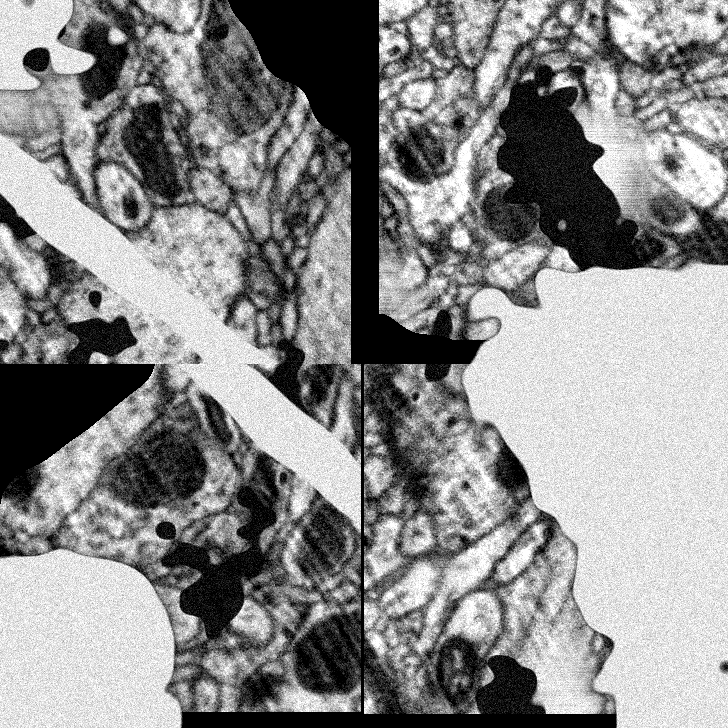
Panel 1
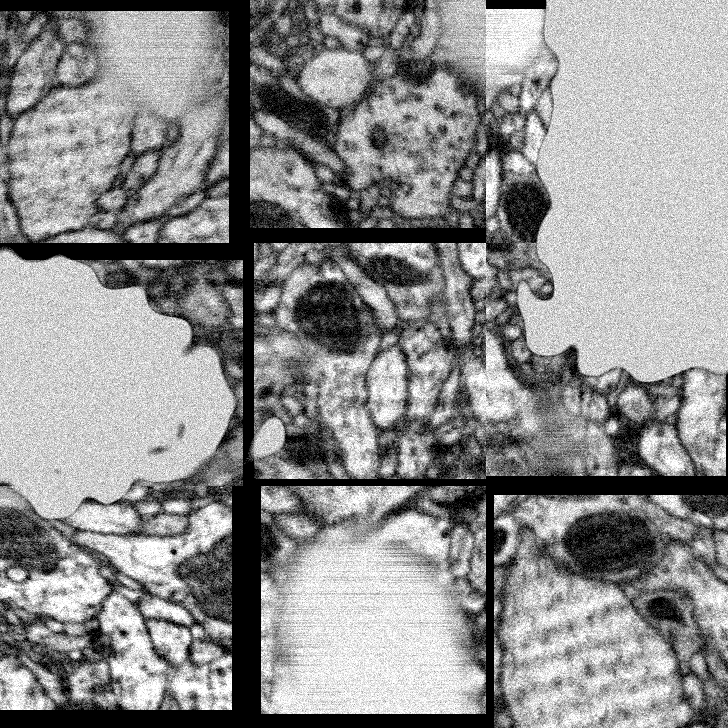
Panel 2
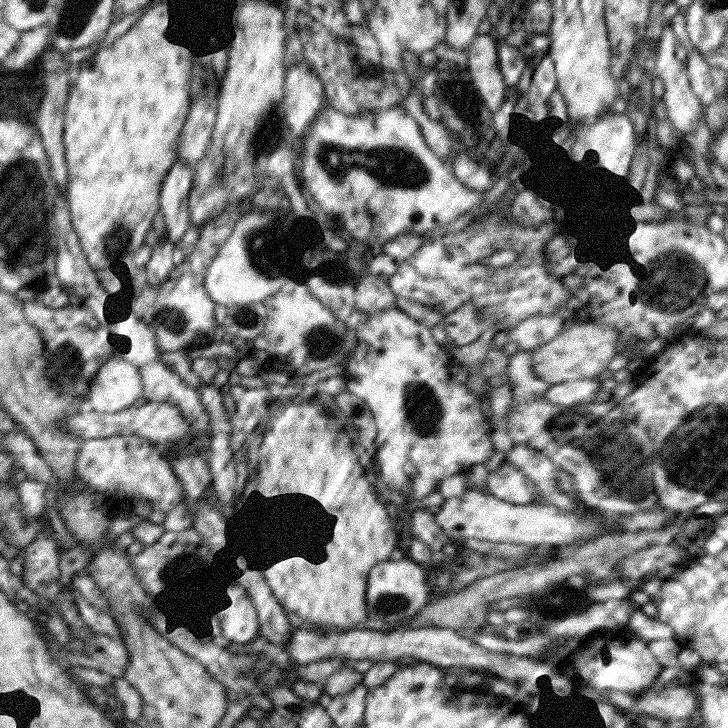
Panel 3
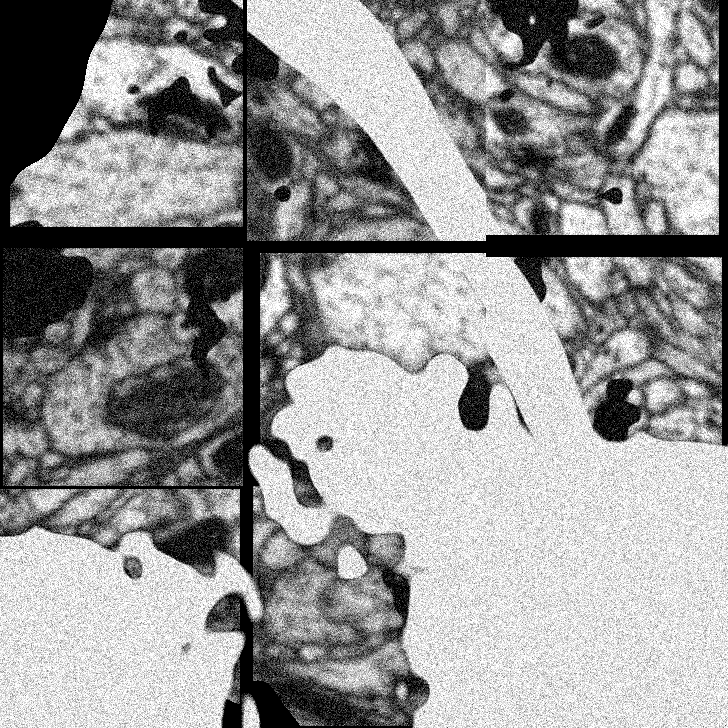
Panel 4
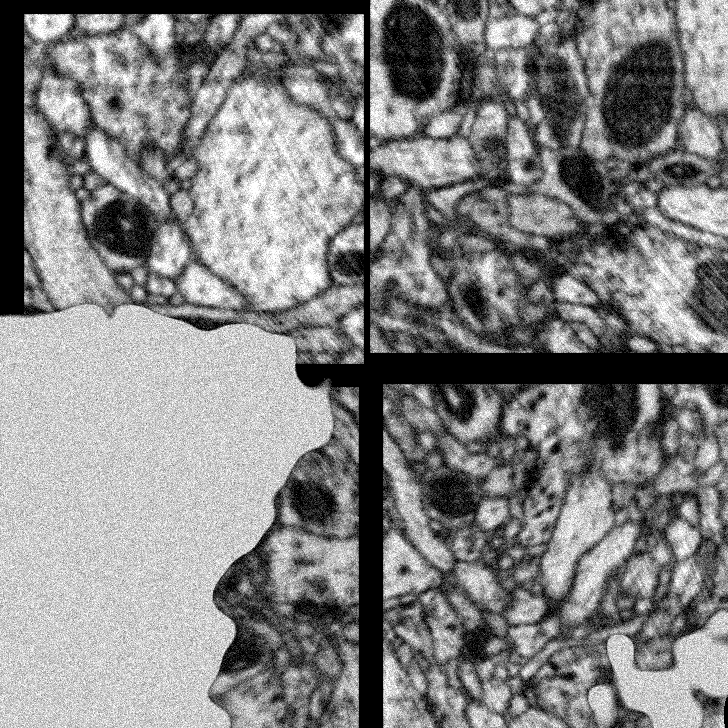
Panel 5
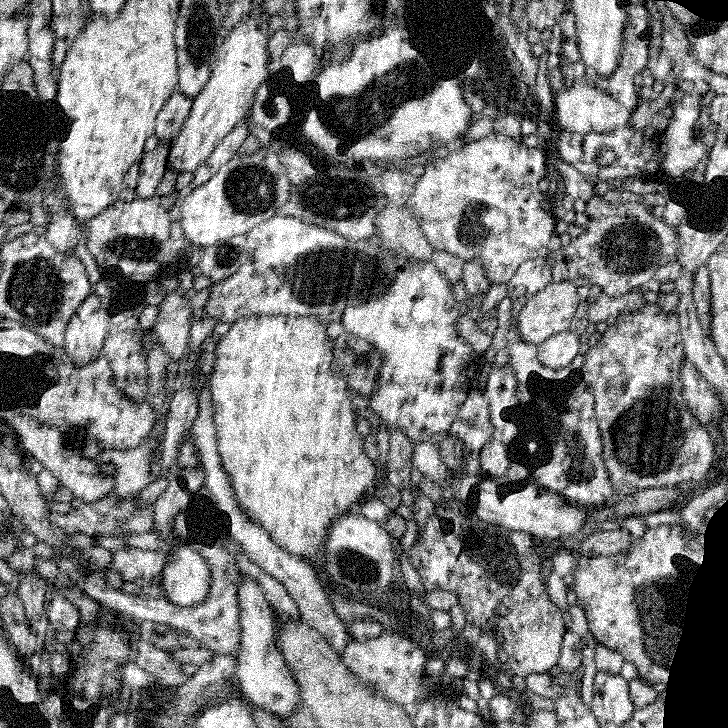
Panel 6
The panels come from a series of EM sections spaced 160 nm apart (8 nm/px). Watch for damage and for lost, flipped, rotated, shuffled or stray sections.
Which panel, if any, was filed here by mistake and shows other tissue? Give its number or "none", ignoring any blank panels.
none

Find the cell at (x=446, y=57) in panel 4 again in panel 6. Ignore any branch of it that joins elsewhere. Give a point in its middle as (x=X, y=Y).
(x=88, y=329)

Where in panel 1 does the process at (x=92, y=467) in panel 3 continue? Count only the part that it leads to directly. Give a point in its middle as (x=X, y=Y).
(x=519, y=557)

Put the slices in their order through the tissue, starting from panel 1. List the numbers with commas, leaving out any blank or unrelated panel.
1, 5, 3, 6, 2, 4

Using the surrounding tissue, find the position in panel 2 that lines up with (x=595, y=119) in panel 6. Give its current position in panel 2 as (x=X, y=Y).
(x=360, y=99)

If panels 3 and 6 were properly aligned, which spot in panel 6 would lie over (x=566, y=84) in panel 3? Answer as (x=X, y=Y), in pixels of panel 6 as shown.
(x=581, y=64)

